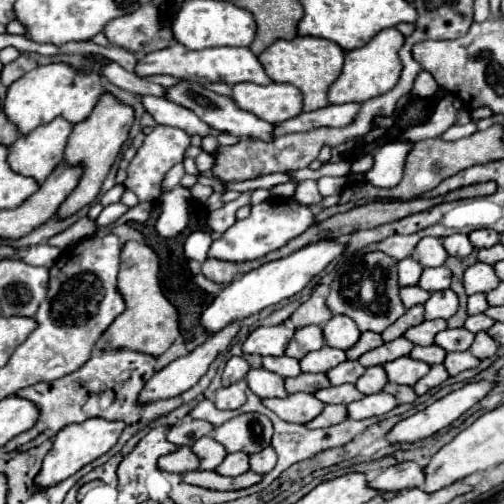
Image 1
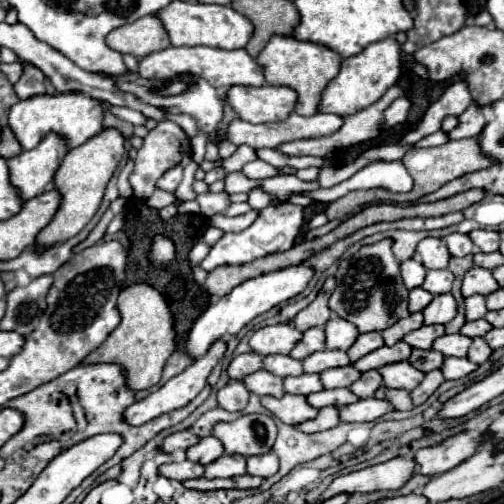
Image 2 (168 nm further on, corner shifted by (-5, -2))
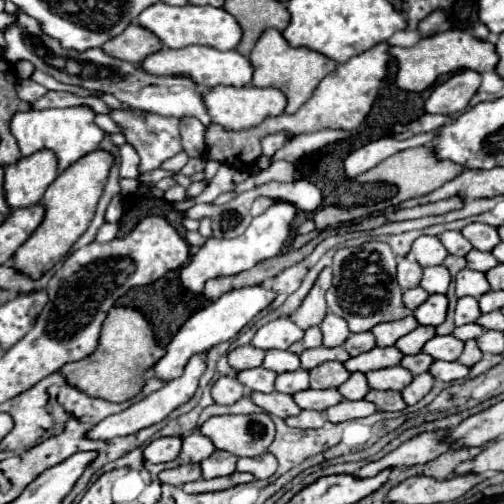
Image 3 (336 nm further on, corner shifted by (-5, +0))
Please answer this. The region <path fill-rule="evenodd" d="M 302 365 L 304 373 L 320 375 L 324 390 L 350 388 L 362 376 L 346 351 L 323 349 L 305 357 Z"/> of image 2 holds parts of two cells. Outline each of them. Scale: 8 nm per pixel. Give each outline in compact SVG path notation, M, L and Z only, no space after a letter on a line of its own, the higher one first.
M323 349L312 353L302 360L304 373L320 374L322 371L349 365L350 358L346 351Z
M350 362L349 365L344 367L336 367L332 370L322 371L319 375L324 384L324 390L330 390L336 388L350 388L352 383L360 379L362 372L358 371L352 362Z

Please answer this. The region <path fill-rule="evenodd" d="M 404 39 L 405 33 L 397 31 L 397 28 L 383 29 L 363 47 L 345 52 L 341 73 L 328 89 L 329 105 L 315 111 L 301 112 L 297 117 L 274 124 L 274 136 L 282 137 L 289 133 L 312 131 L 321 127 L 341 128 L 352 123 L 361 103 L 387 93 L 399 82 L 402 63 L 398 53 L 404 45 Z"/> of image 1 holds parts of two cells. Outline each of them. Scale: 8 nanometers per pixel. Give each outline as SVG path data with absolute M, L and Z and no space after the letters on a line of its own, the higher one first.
M397 28L383 29L363 47L345 52L341 73L328 89L329 104L361 104L393 89L395 84L399 82L402 71L402 63L398 53L401 46L404 45L404 39L406 39L405 33L397 31Z
M358 103L327 105L310 112L301 112L297 117L274 124L274 136L282 137L289 133L312 131L321 127L341 128L354 121L360 109Z

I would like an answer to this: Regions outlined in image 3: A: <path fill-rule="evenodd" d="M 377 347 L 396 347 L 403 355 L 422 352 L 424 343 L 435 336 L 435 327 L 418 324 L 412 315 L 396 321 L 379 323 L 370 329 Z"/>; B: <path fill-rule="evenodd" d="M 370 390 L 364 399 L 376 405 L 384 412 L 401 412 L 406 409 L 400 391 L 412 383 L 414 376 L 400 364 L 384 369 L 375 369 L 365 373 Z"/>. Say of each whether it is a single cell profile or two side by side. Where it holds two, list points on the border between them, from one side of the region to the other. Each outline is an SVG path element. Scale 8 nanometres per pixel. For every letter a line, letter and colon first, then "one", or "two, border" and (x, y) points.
A: two, border (419, 325), (404, 334), (393, 346)
B: two, border (370, 389), (392, 389), (399, 392)

